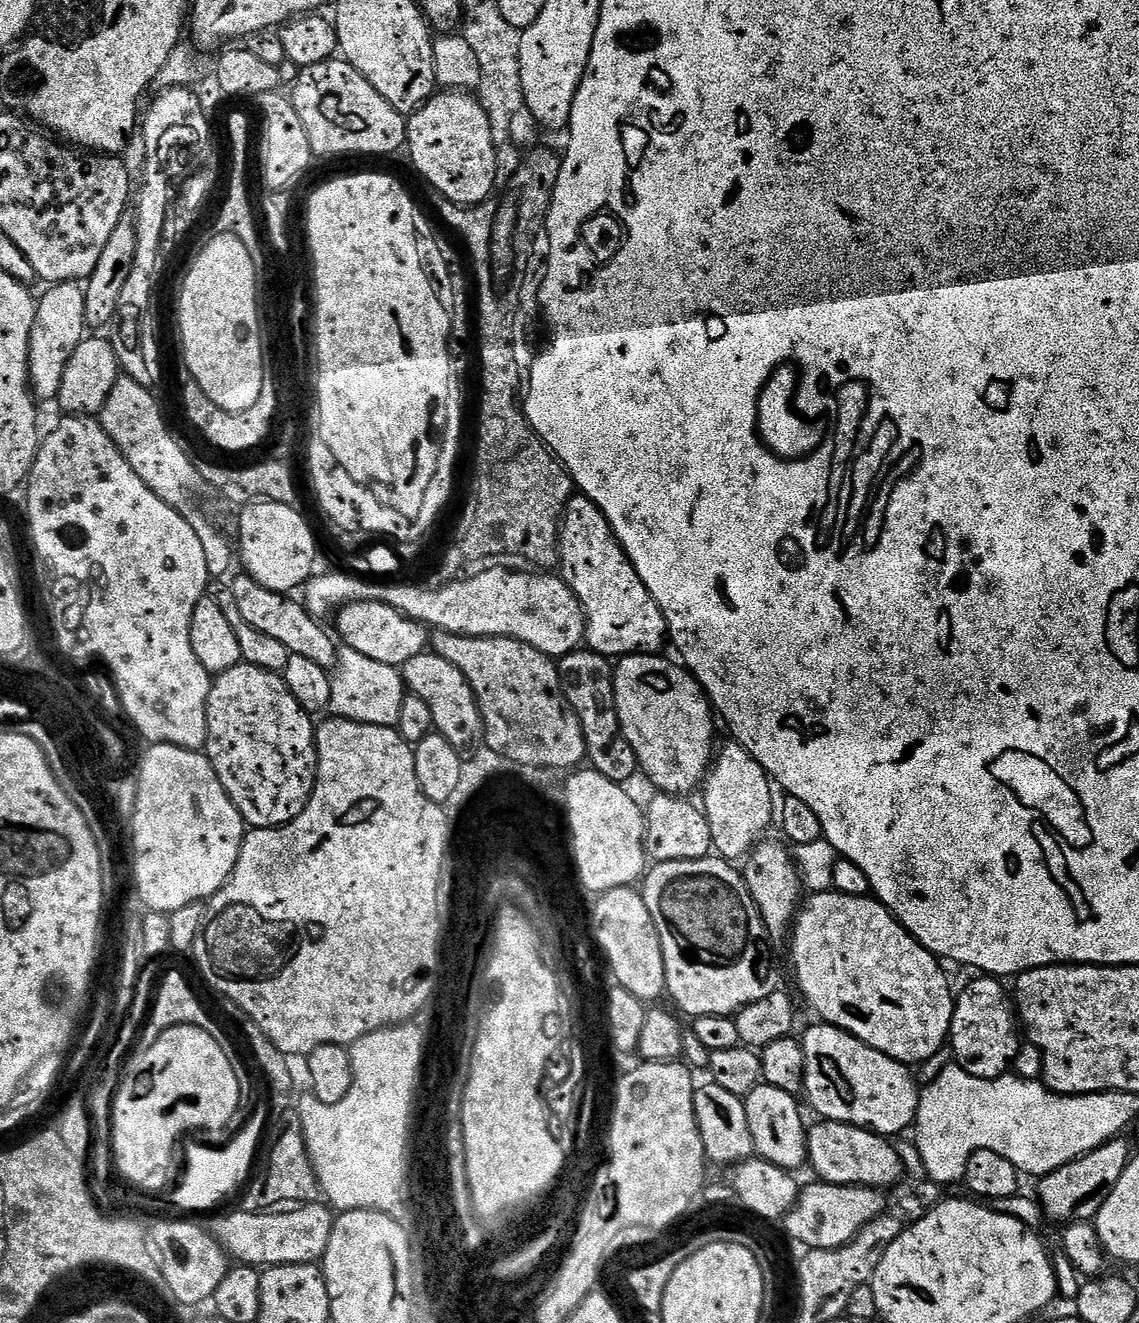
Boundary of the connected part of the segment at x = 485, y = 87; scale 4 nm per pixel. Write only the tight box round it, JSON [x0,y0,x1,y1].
[462,3,525,186]

